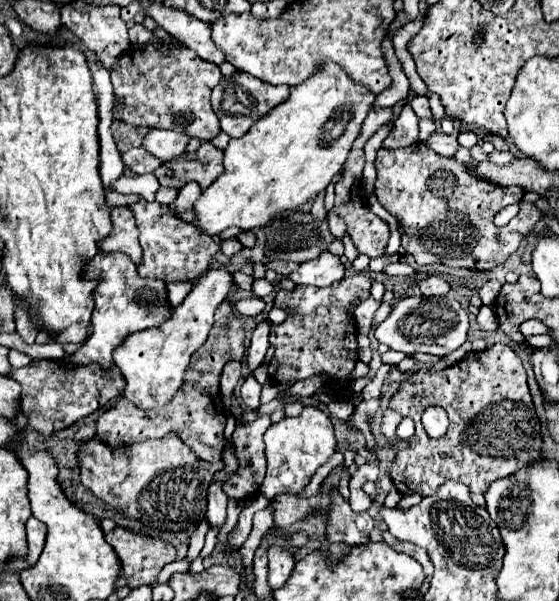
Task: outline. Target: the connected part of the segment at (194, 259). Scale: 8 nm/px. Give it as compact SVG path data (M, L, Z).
M137 201L129 205L129 209L135 215L137 229L139 229L139 243L143 249L143 259L137 265L137 273L141 277L161 279L165 283L193 281L211 265L215 251L221 249L213 237L203 233L197 225L181 221L177 215L171 213L167 205L159 205L157 201L153 203Z

